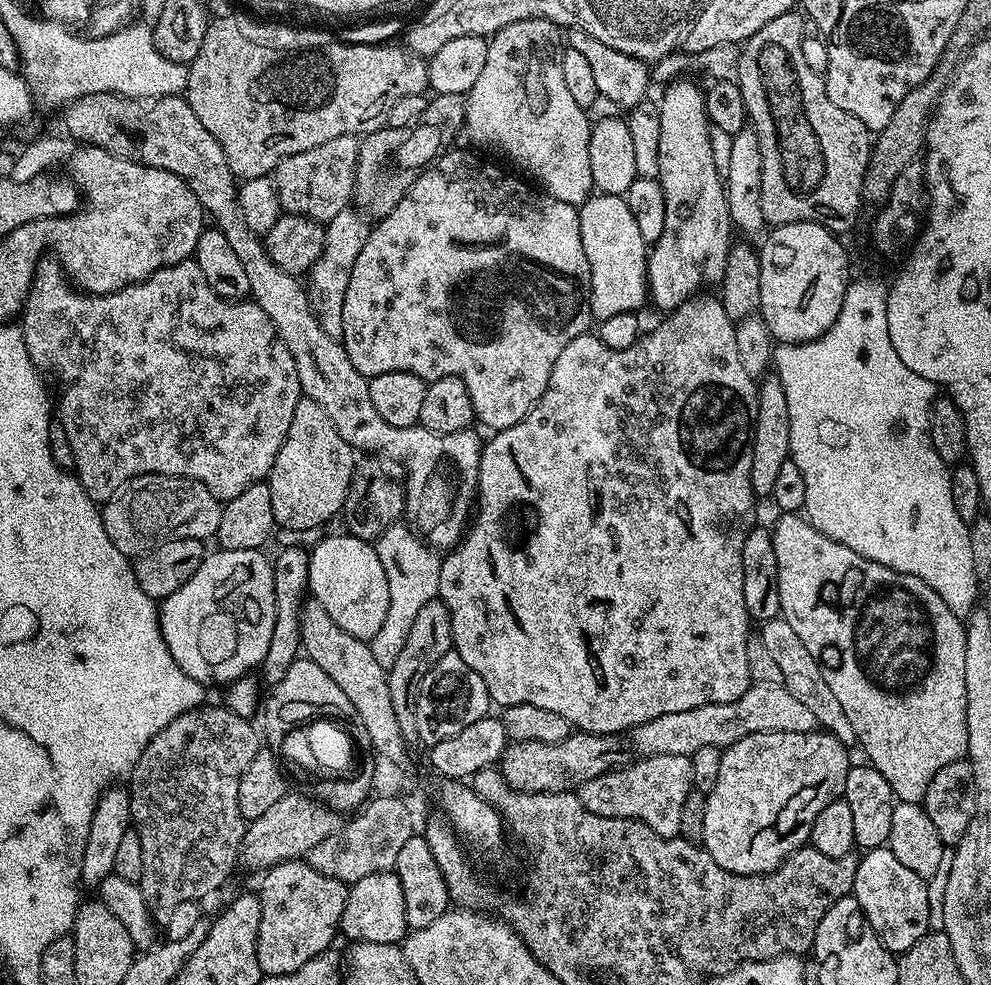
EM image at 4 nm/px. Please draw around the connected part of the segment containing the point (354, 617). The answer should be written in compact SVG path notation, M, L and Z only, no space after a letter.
M341 534L328 536L320 540L310 552L310 574L308 586L311 599L322 602L326 614L346 630L346 634L354 634L354 638L371 641L374 634L378 634L382 621L386 618L386 610L390 607L390 586L386 582L386 570L382 570L382 562L378 562L375 547L369 541L359 540L356 536Z

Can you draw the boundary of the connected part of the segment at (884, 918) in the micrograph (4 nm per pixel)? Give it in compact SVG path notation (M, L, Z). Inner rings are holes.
M887 846L867 849L860 856L852 895L856 897L858 906L862 906L862 914L866 914L874 934L878 934L878 938L893 954L910 950L910 946L914 946L914 942L918 942L918 938L930 930L930 898L925 877L902 866L902 862L894 858L892 849Z

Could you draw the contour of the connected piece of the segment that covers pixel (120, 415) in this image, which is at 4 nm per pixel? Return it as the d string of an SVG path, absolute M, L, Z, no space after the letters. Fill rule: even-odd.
M41 258L36 264L36 277L32 280L28 297L24 300L23 319L22 331L24 333L24 341L26 342L26 350L30 354L34 366L45 373L53 372L56 376L68 376L68 385L65 386L64 393L60 396L60 404L58 400L58 424L59 427L60 424L64 427L64 436L68 439L69 450L72 451L73 466L71 465L71 467L74 469L74 475L86 490L86 494L90 499L97 502L106 502L134 478L149 476L150 474L170 474L171 476L181 476L182 478L197 480L198 482L202 482L202 486L206 486L206 490L210 490L210 494L214 494L216 499L221 502L238 498L238 494L242 494L242 490L246 490L246 486L254 486L255 484L267 481L270 470L274 466L274 458L278 458L278 450L282 450L282 442L290 430L290 418L294 418L294 406L298 406L298 402L302 399L300 383L298 382L298 370L294 366L294 358L290 358L290 350L286 350L282 338L277 334L274 322L270 318L266 318L266 310L262 310L262 306L252 303L251 299L248 298L237 302L235 300L224 300L218 294L214 294L214 290L210 290L210 282L206 282L206 274L202 274L202 270L197 266L195 259L189 258L183 260L180 264L166 266L154 274L150 274L148 279L140 281L139 284L131 284L125 288L119 288L117 292L93 296L73 287L68 277L64 275L64 269L60 267L55 259Z

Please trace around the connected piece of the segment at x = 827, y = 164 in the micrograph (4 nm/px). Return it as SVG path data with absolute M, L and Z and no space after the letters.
M796 10L786 14L778 14L778 18L774 18L774 22L766 22L766 26L762 26L762 30L755 32L749 40L743 41L736 83L742 90L742 98L746 102L751 127L758 134L758 146L762 146L762 214L764 215L765 225L814 222L826 226L830 231L837 234L845 234L844 232L850 231L855 226L856 215L860 212L860 204L862 205L864 195L864 176L868 173L868 162L872 158L874 136L873 133L868 131L866 125L858 122L858 118L854 118L854 114L846 114L846 110L834 106L834 102L830 102L830 98L827 97L823 75L819 71L816 73L808 65L807 58L804 57L803 44L806 44L803 34L804 19L805 17Z

